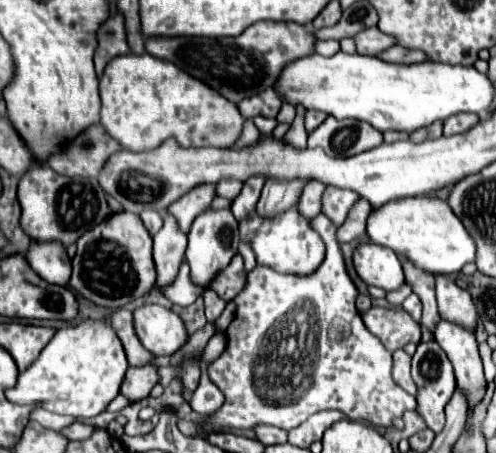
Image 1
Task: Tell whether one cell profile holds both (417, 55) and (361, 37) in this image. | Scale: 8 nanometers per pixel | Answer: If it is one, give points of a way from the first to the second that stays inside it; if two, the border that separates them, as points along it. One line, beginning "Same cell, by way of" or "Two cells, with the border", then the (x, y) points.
Two cells, with the border (379, 57), (379, 55), (382, 54), (382, 52), (388, 50), (388, 48), (392, 48), (392, 46), (398, 45)

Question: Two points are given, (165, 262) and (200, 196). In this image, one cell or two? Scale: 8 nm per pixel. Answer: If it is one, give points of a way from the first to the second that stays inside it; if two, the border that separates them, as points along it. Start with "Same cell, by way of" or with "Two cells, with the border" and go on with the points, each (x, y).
Two cells, with the border (167, 211), (171, 214), (171, 217), (175, 218), (178, 228), (184, 234), (187, 235)

